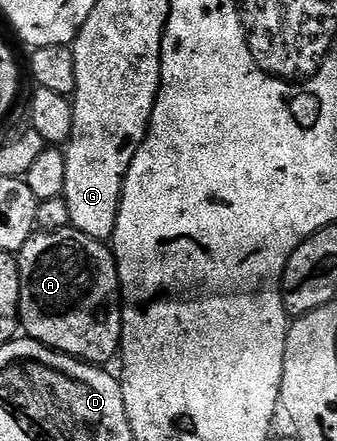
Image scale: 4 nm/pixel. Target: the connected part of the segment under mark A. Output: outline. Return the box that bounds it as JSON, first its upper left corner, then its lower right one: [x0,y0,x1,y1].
[17,227,121,366]

